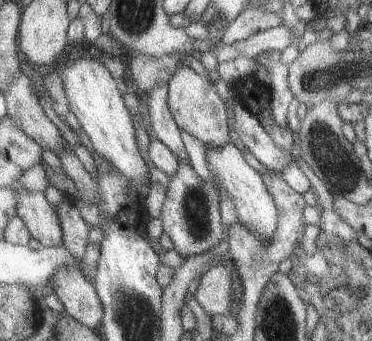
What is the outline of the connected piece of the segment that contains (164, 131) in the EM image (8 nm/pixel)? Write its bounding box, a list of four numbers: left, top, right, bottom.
[147,84,188,160]

